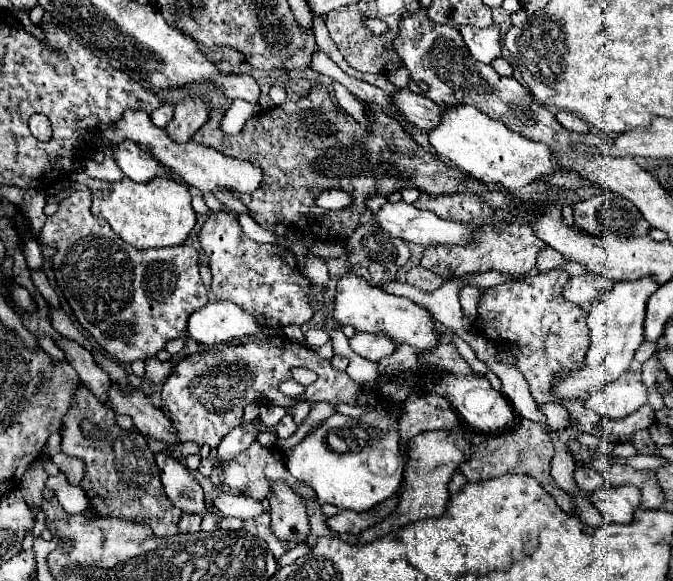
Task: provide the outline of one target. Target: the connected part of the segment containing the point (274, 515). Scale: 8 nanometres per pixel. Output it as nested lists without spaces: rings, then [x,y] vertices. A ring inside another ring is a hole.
[[[273,484],[273,494],[269,498],[271,512],[271,530],[277,538],[287,542],[289,546],[307,542],[311,532],[307,506],[303,498],[299,498],[287,484]]]

